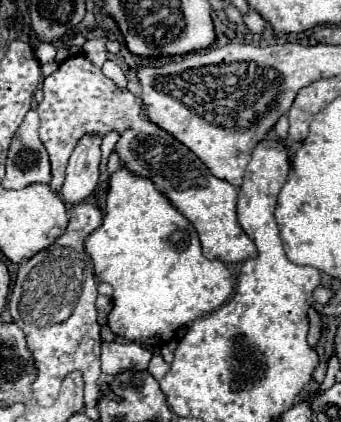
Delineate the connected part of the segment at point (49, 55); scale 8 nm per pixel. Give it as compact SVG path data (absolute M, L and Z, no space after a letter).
M40 43L40 47L36 49L36 57L40 61L40 65L46 65L54 59L54 53L56 53L56 47L52 43Z

